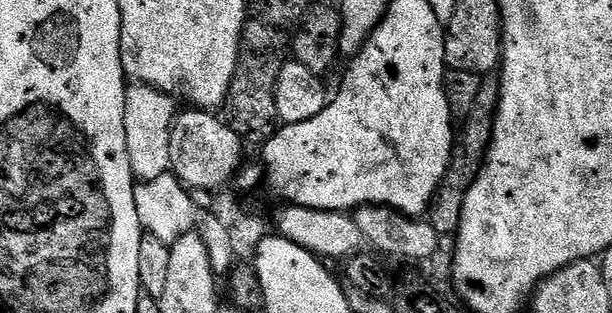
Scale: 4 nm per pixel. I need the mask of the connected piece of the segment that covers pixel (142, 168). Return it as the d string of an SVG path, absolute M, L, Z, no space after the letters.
M133 84L125 92L125 127L127 128L127 154L131 156L131 168L134 179L138 183L155 180L159 176L170 173L171 170L171 128L173 119L179 113L174 95L157 90L154 86Z

